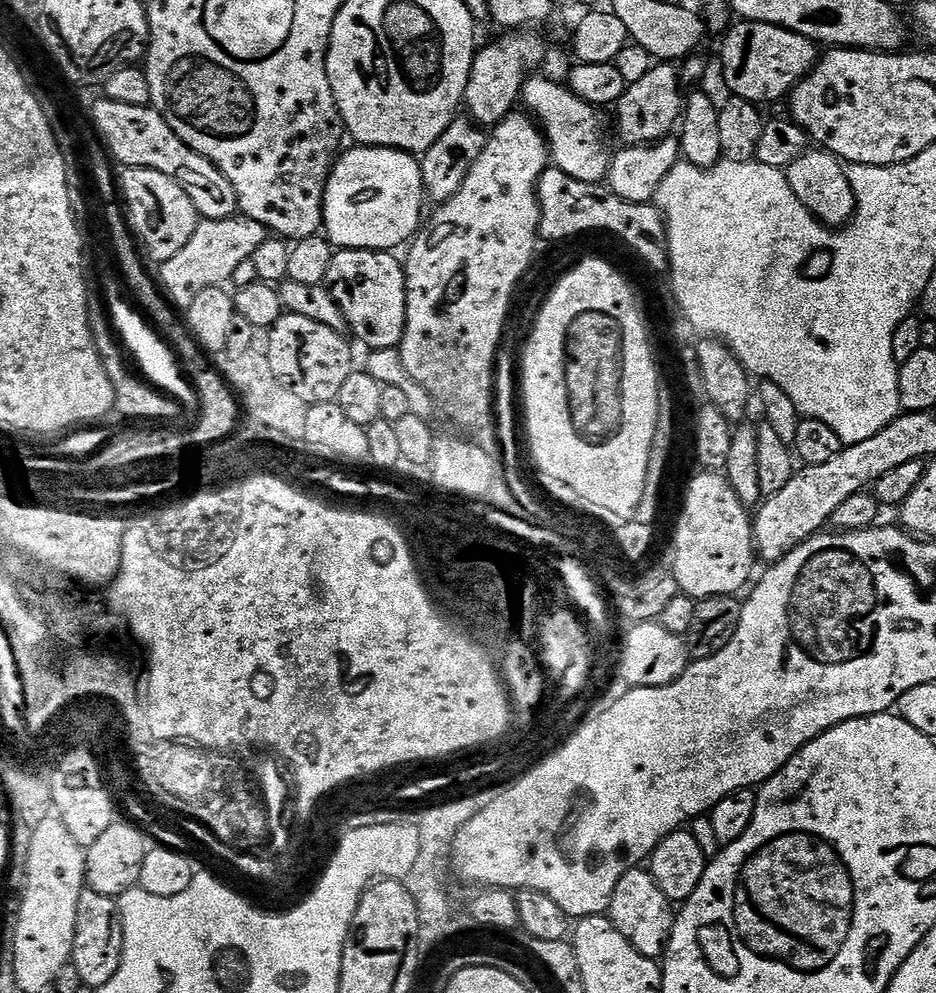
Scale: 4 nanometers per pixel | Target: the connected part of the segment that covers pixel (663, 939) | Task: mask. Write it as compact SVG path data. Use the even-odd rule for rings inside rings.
M638 867L622 874L618 886L614 886L606 915L618 934L622 934L622 938L626 938L626 942L630 942L638 954L655 961L663 957L672 933L674 904L666 898L666 894L662 894L662 890L658 890L658 882L654 882L651 871Z

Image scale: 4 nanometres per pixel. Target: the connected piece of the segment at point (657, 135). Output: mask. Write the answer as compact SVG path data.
M672 62L653 63L652 69L643 77L638 78L638 82L628 84L625 87L620 99L614 105L616 111L617 124L614 128L620 131L620 136L625 145L650 145L656 141L667 137L669 133L677 127L678 121L682 116L682 95L680 96L680 84L682 85L682 76L678 71L677 65Z

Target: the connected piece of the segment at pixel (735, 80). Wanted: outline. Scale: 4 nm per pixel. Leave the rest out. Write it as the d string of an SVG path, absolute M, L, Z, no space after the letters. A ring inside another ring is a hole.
M740 20L723 33L720 72L731 95L757 106L772 104L789 95L792 89L816 67L818 48L802 34L766 22Z

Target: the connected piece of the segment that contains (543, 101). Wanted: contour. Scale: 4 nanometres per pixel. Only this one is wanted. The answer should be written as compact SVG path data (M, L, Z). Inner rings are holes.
M529 75L524 81L522 104L542 125L551 163L578 182L598 184L607 181L613 153L608 150L610 124L604 121L604 116L600 113L603 111L597 105L588 104L575 96L571 88L563 83L555 84L544 76L536 75Z

